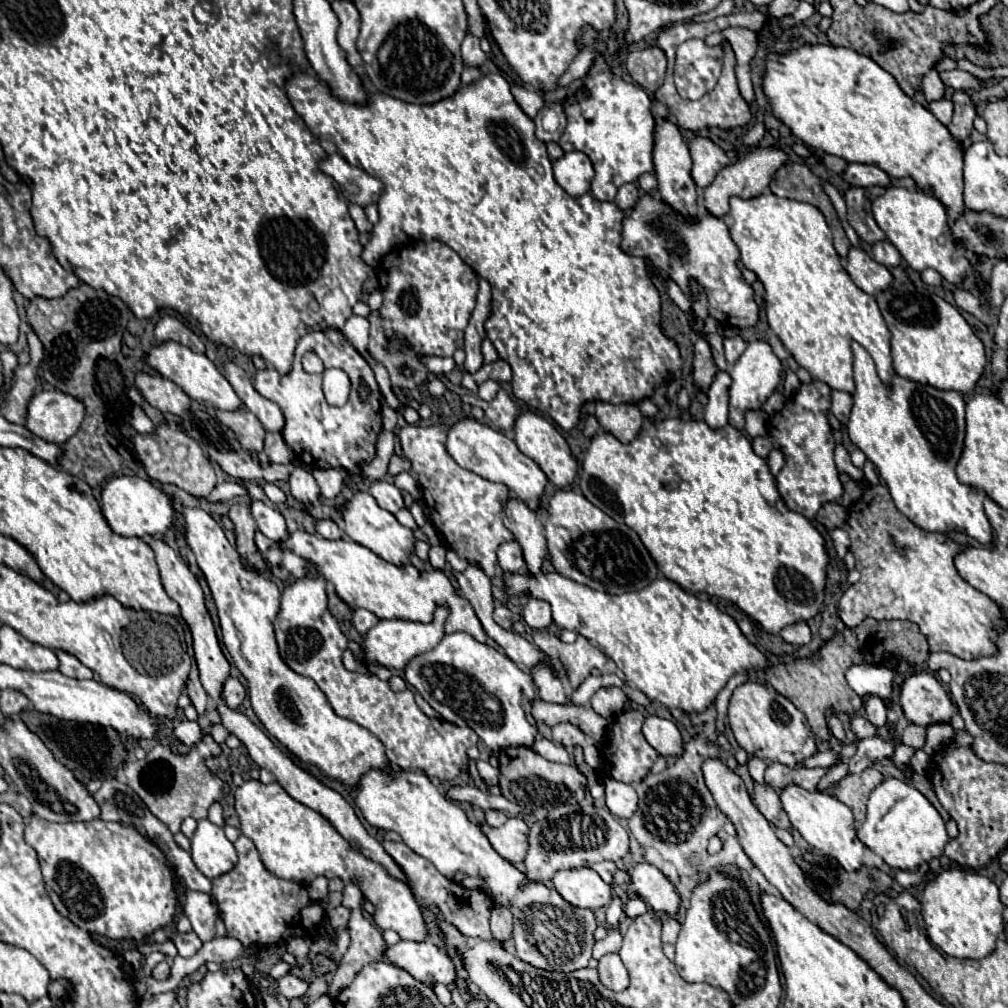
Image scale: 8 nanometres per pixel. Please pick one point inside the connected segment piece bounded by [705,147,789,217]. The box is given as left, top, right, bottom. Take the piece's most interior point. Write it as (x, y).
(750, 175)

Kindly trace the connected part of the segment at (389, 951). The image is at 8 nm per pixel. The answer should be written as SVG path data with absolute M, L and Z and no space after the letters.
M433 939L427 941L401 941L383 951L383 961L391 963L425 985L449 985L455 979L455 967L445 951Z

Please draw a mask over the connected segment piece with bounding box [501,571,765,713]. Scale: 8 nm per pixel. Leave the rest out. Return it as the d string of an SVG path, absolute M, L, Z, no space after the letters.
M513 573L503 581L503 593L507 599L543 599L551 605L553 625L557 629L569 629L593 645L597 645L607 657L615 661L625 679L643 691L651 701L659 701L667 707L679 707L685 713L701 713L715 701L719 689L725 687L731 675L747 669L765 667L765 655L747 641L747 637L739 631L737 623L723 611L719 611L711 601L701 601L695 595L683 591L669 579L655 579L645 589L611 595L603 591L595 591L587 585L579 585L559 573L539 573L533 575Z

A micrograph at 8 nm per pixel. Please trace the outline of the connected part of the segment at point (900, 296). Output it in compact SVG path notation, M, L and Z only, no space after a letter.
M913 283L901 285L901 291L889 287L877 293L875 299L891 331L895 373L937 389L955 389L959 393L967 393L975 387L985 367L985 349L951 303L927 289L923 289L923 293L917 291Z

